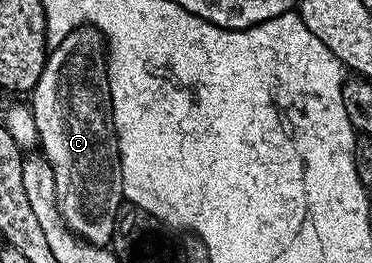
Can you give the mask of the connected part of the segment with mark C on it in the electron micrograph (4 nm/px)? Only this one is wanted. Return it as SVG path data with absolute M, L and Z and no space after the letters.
M94 25L77 27L69 31L69 35L65 35L61 43L48 52L41 79L29 94L29 104L37 123L38 144L43 145L42 156L51 164L51 170L57 179L57 207L63 216L63 222L71 232L86 239L90 245L110 246L111 236L115 233L115 219L124 195L119 140L115 134L111 92L107 82L107 54L99 29Z

